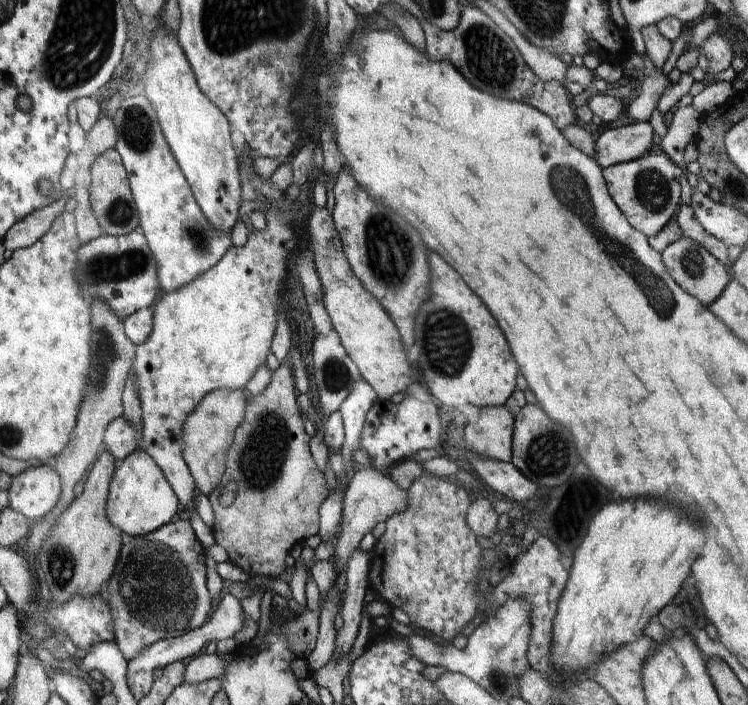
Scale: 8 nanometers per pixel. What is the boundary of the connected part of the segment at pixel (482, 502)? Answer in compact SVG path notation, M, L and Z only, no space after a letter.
M483 496L473 497L468 509L466 522L475 535L490 538L498 532L496 525L499 515L494 511L489 498Z

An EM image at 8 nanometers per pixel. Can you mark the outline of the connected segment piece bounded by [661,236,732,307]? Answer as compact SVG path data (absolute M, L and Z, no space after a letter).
M684 236L669 244L661 252L661 259L668 274L676 281L676 284L707 307L717 298L720 298L726 285L732 279L728 268L719 260L716 260L713 254L710 254L703 246Z

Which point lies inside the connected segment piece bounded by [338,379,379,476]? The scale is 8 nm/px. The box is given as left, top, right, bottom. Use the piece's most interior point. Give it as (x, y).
(353, 410)

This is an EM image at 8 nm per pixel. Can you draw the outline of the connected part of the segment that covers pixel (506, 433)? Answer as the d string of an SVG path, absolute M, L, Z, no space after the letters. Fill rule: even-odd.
M502 405L481 407L476 424L465 426L467 450L478 457L510 463L515 417Z

